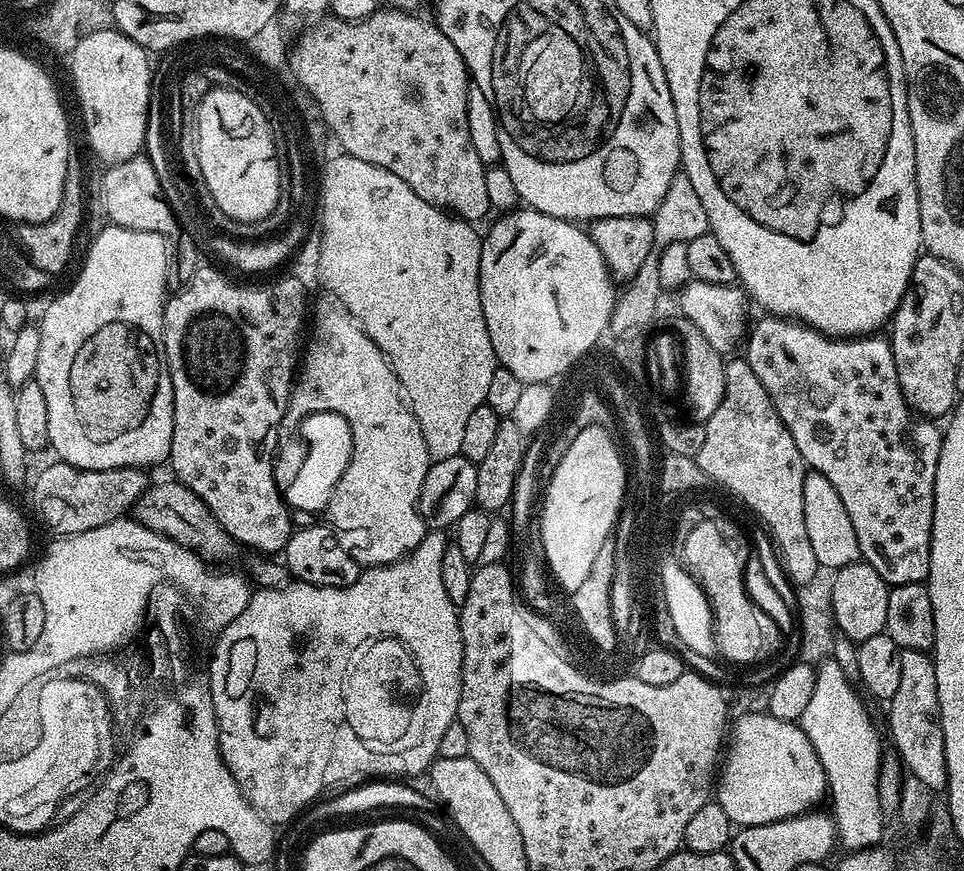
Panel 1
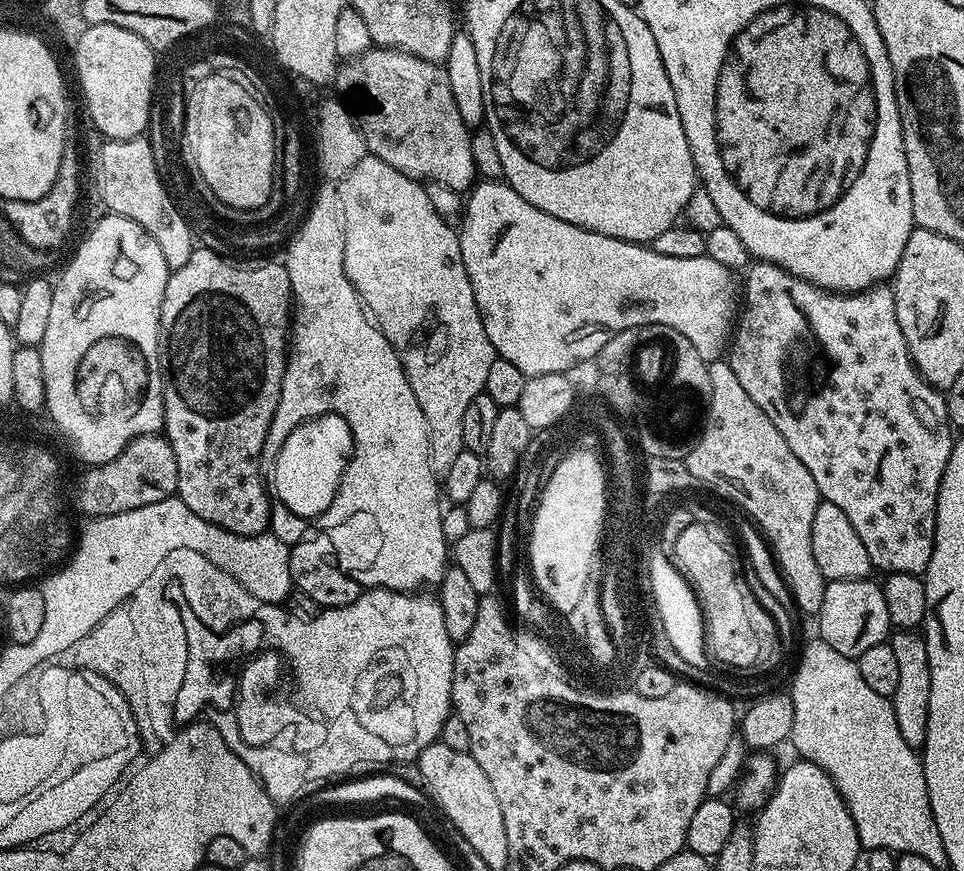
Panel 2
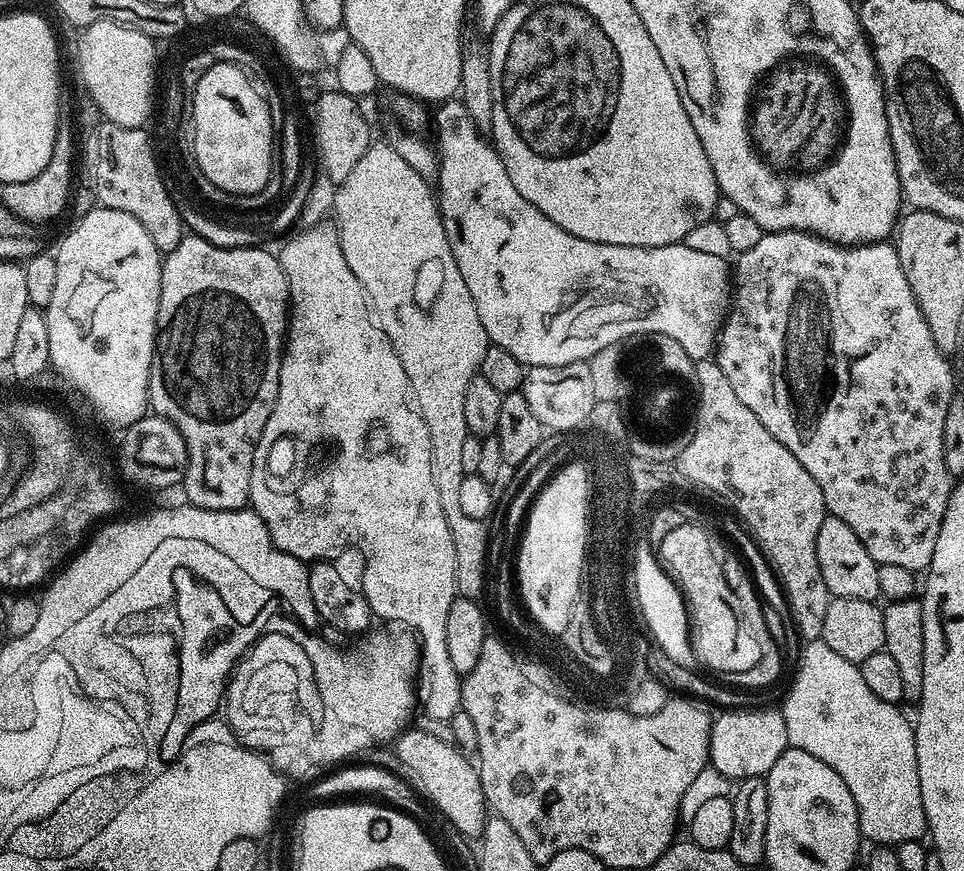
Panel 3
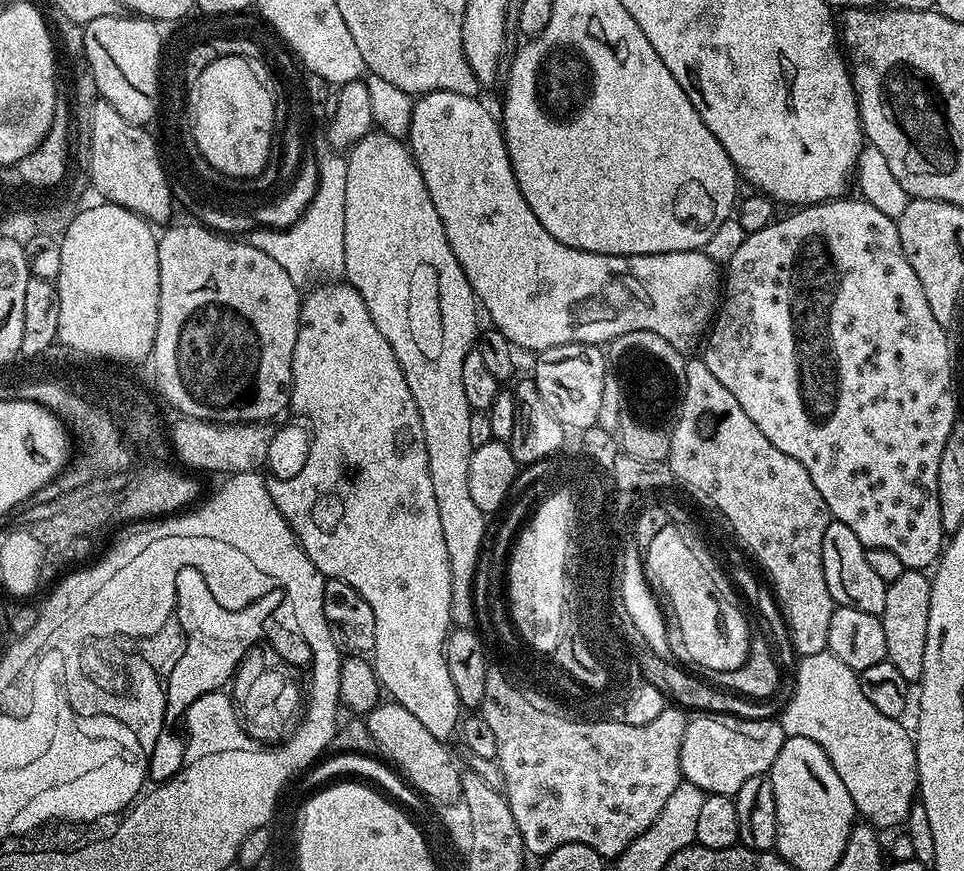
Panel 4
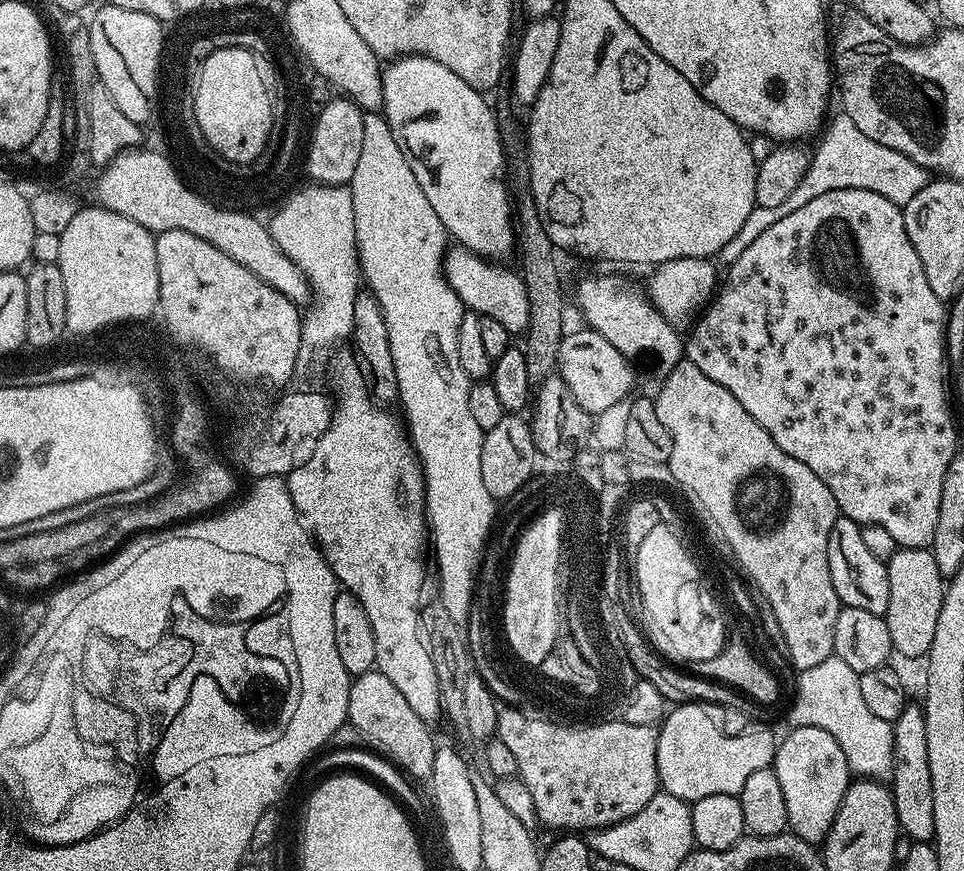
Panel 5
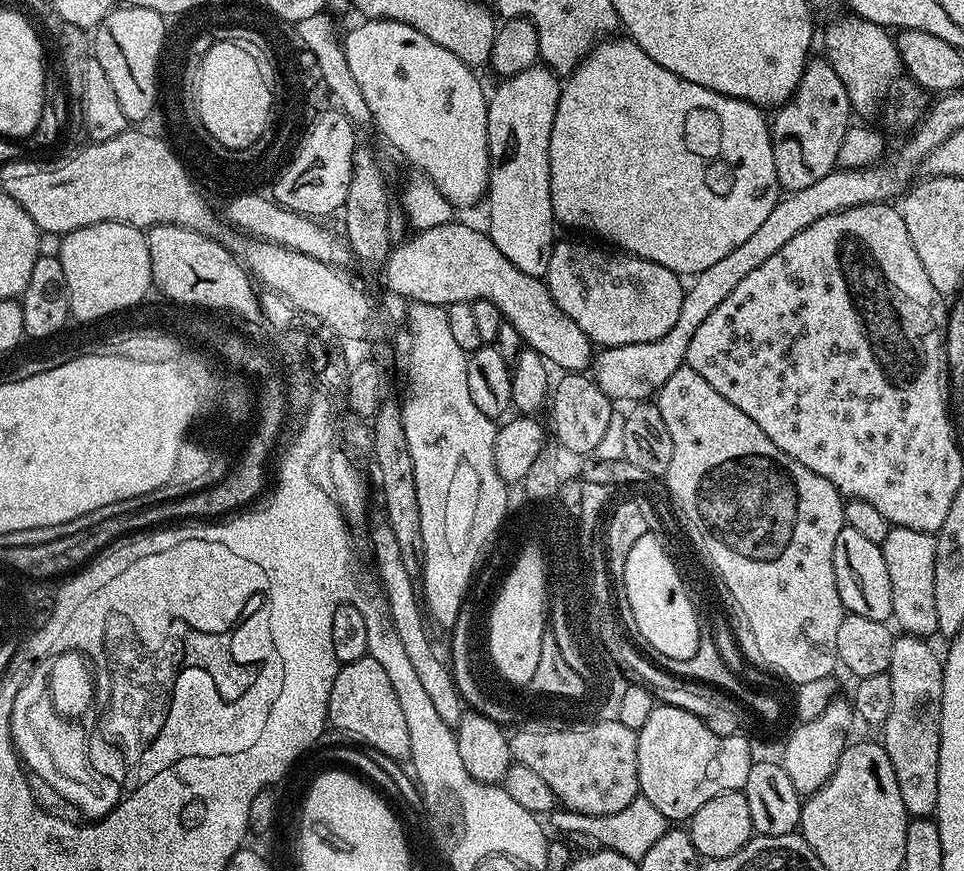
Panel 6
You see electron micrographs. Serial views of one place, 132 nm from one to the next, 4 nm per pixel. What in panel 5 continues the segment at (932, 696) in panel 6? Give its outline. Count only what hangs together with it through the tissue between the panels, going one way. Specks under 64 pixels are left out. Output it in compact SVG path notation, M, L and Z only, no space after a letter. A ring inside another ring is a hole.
M905 703L902 714L892 724L894 762L890 787L900 831L913 842L928 842L934 837L934 786L930 783L930 753L926 750L926 718L919 703Z

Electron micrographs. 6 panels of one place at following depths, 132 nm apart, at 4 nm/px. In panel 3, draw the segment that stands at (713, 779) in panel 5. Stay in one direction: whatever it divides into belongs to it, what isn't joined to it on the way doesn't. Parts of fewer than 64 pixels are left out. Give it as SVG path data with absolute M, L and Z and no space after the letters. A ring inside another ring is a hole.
M772 706L724 710L712 721L708 759L729 782L739 782L751 776L767 777L768 771L789 748L783 711Z

